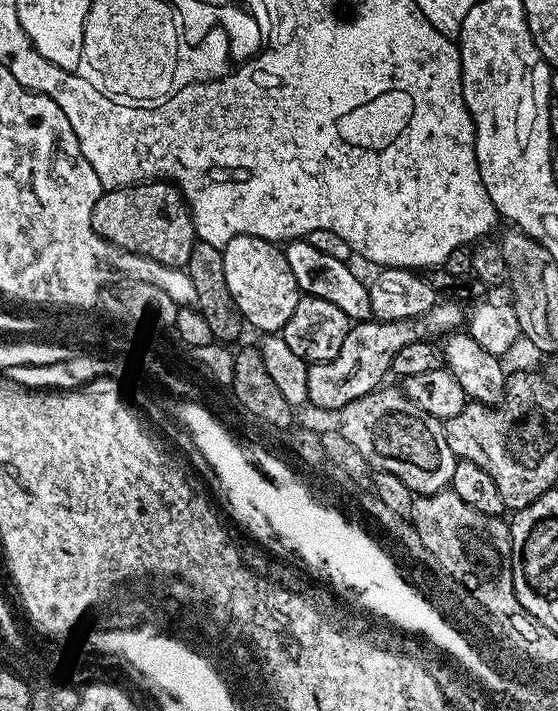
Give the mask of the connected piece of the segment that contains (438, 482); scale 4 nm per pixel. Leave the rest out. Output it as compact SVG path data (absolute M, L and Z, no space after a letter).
M381 386L375 392L366 394L362 398L354 398L338 413L338 431L354 445L354 450L362 454L372 470L389 472L397 475L413 494L431 494L433 492L445 491L451 485L454 466L457 462L457 455L448 444L448 433L445 425L438 417L432 417L424 413L409 400L399 387L388 388Z

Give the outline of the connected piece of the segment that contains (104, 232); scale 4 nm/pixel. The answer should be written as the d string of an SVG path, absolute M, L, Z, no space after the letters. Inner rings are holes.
M163 180L101 191L92 215L94 230L125 253L145 256L162 266L187 269L190 250L198 243L192 209L177 185Z

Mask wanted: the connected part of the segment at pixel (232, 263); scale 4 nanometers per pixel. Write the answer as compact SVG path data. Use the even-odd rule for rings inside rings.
M236 236L222 249L226 286L236 303L236 311L247 323L249 320L260 334L276 334L283 330L302 295L300 287L294 282L287 255L276 248L279 247L271 240Z

